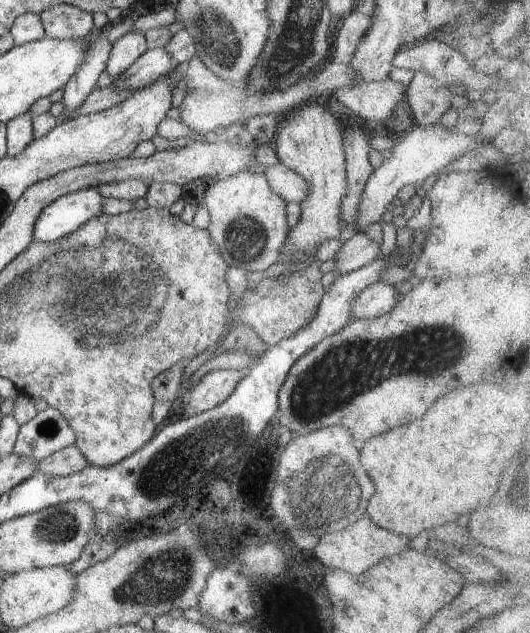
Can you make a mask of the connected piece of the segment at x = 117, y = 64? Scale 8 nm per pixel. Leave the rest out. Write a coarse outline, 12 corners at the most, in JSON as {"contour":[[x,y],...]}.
{"contour":[[134,29],[113,43],[105,70],[116,80],[148,50]]}

